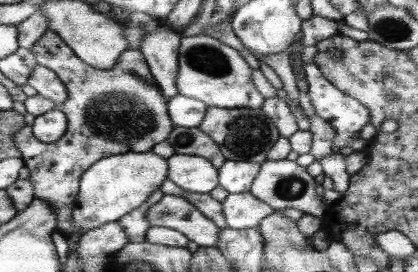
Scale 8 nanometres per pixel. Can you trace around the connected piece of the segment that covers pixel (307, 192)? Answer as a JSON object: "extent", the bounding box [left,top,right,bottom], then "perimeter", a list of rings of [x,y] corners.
{"extent":[249,158,328,218],"perimeter":[[[285,158],[283,160],[266,160],[260,164],[260,173],[257,174],[249,192],[255,198],[269,204],[274,210],[299,209],[321,218],[327,212],[328,206],[324,200],[318,197],[316,187],[314,177],[305,171],[305,167]]]}

